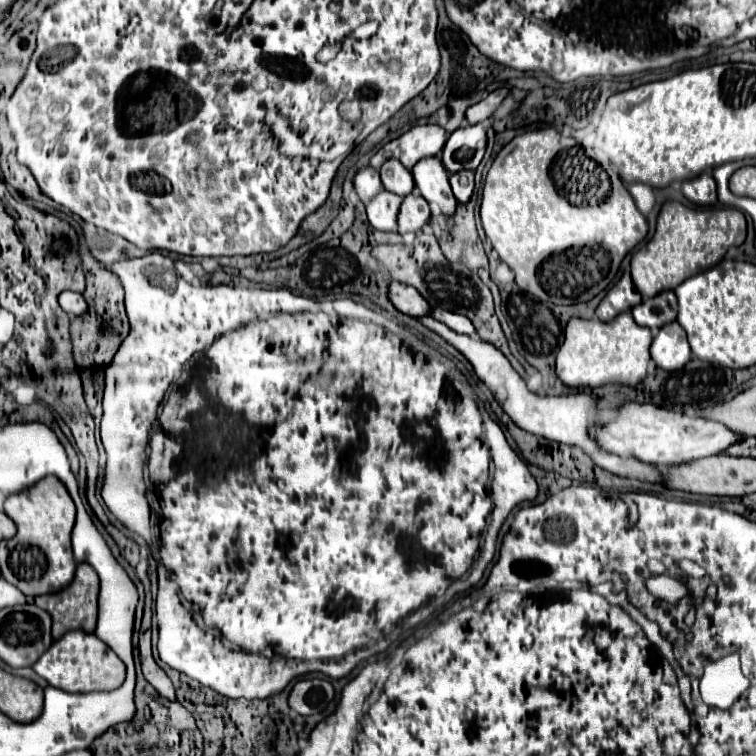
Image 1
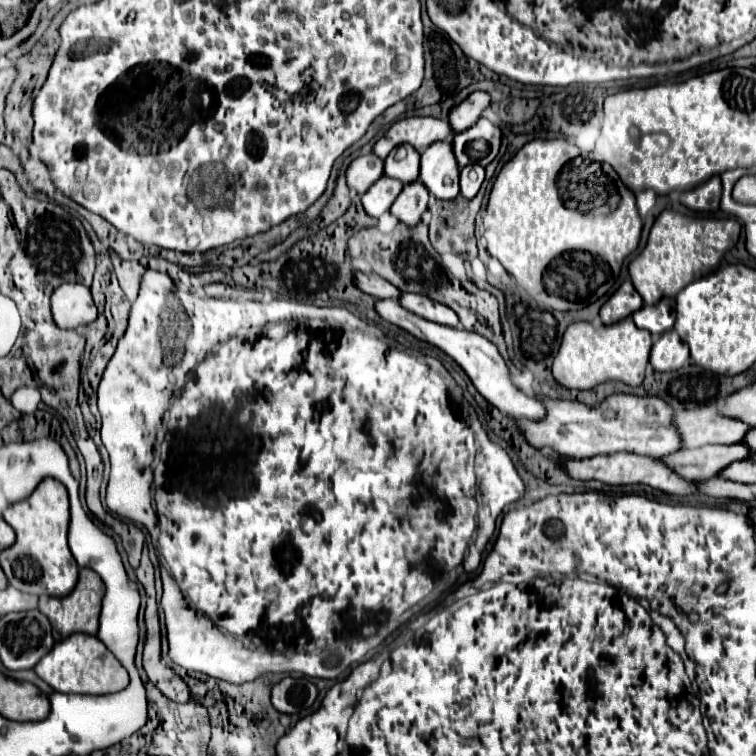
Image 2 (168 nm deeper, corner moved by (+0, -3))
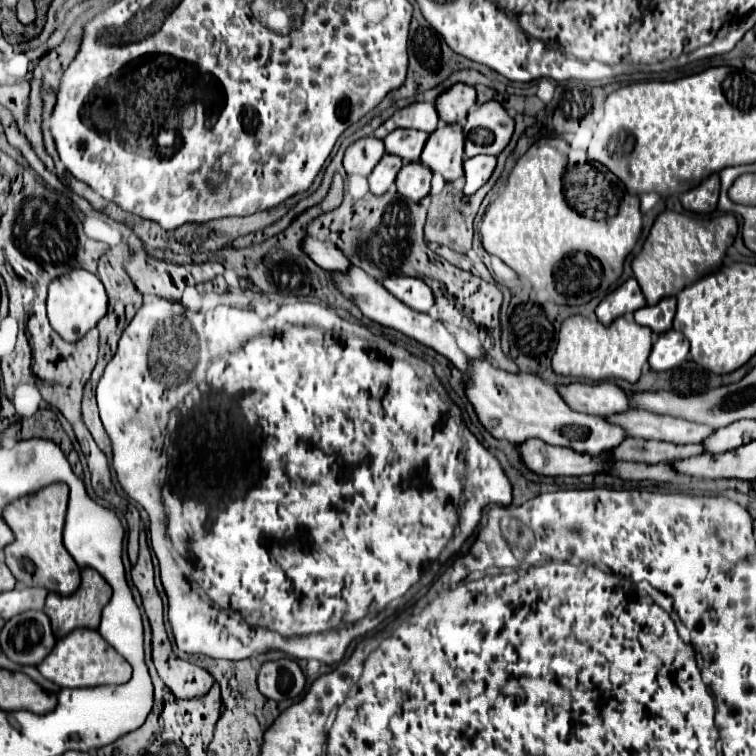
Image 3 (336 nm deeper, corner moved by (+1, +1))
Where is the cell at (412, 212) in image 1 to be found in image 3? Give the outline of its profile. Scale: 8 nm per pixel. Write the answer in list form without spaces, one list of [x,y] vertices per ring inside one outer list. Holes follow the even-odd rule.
[[[405,164],[397,174],[397,192],[413,202],[429,196],[431,172],[423,164]]]

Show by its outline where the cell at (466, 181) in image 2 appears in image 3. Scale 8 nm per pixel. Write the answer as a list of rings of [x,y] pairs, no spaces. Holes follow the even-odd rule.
[[[475,156],[475,158],[469,158],[463,162],[463,168],[465,168],[465,188],[463,192],[467,196],[475,194],[487,180],[489,176],[493,174],[493,168],[495,168],[495,158],[493,156]]]

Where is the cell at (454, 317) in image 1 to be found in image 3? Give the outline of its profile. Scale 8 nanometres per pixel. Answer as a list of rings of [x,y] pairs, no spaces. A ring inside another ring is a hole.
[[[399,276],[399,278],[389,278],[381,282],[395,298],[399,298],[403,304],[417,312],[429,312],[435,306],[435,296],[431,288],[427,288],[421,280],[409,278],[409,276]]]

